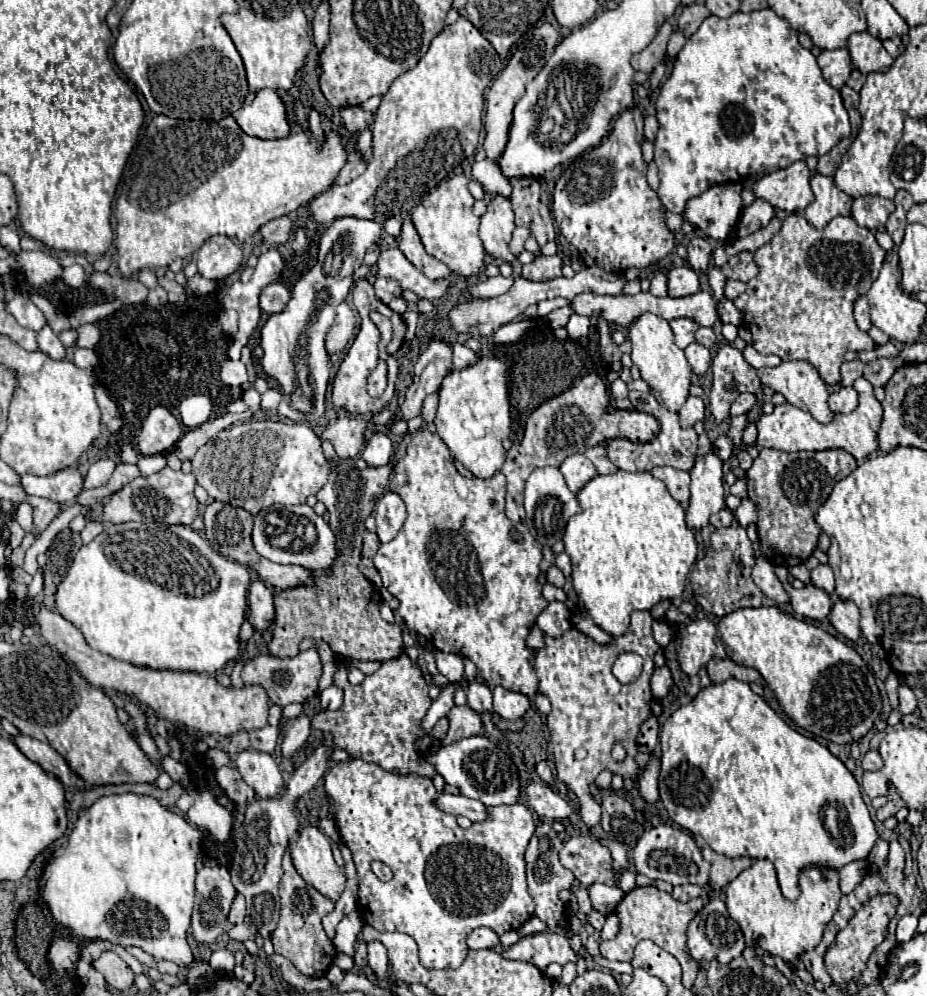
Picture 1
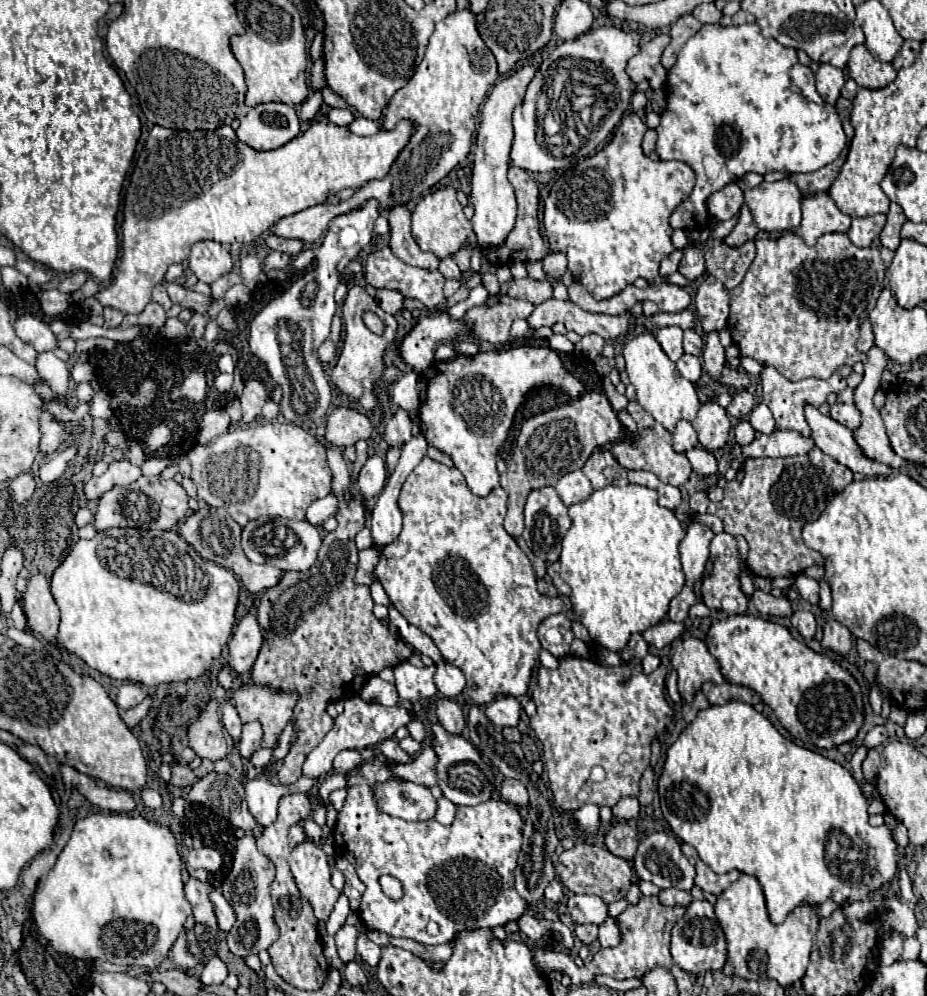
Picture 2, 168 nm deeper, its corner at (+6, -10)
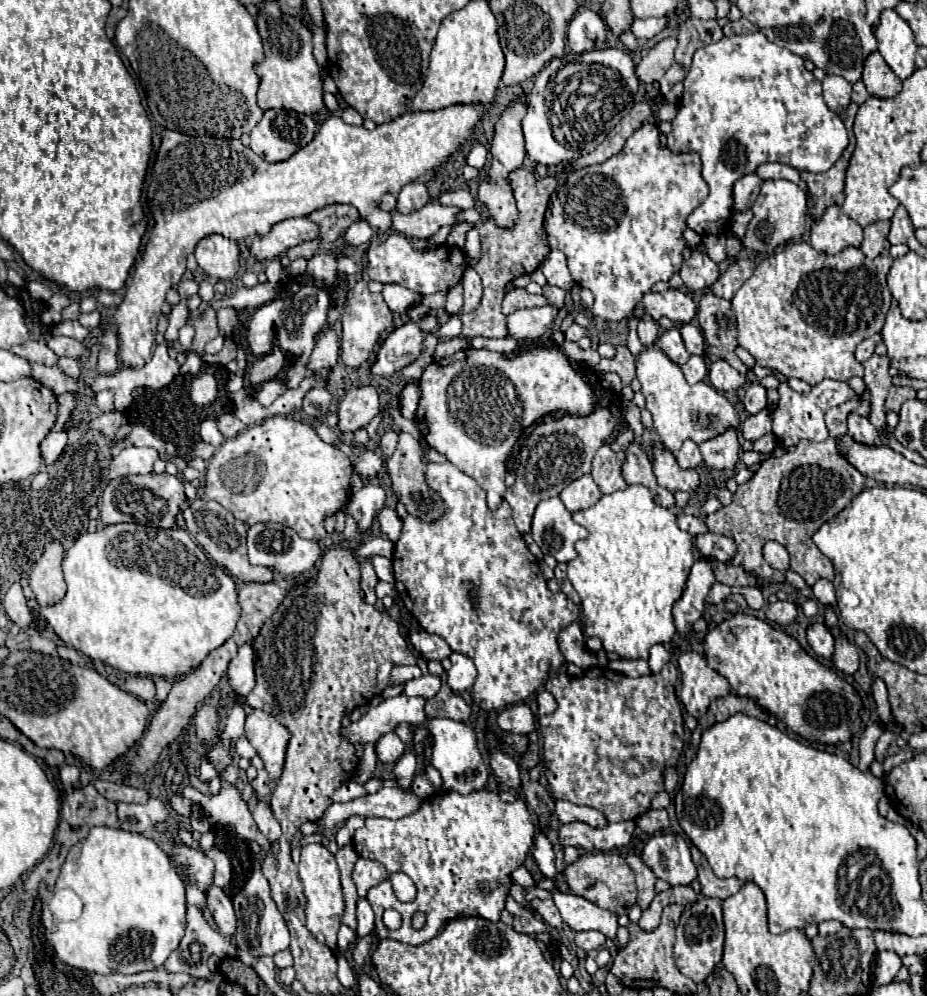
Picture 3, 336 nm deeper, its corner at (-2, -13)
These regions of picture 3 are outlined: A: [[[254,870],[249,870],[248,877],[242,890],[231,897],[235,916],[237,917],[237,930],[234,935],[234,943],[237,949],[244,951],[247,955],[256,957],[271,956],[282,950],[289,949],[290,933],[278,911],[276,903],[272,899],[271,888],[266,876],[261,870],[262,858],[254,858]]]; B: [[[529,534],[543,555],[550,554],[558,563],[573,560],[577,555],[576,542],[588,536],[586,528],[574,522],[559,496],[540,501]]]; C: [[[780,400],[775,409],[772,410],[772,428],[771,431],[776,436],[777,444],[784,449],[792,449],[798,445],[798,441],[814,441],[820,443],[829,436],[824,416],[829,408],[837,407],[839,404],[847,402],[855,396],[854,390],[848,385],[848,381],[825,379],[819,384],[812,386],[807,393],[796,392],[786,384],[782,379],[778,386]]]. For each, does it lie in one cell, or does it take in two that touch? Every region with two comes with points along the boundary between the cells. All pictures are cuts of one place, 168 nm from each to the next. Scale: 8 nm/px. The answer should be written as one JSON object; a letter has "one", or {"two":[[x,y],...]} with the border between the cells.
{"A":"one","B":"one","C":"one"}

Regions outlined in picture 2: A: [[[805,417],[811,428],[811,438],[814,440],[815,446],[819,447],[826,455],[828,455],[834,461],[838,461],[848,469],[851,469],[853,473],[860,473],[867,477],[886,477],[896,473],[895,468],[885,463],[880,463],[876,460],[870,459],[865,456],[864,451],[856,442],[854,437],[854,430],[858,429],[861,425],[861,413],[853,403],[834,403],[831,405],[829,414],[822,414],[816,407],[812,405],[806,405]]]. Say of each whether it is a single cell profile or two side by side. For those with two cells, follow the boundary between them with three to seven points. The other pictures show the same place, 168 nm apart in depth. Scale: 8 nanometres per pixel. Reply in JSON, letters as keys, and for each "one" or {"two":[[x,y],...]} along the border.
{"A":{"two":[[828,415],[845,425],[852,432]]}}

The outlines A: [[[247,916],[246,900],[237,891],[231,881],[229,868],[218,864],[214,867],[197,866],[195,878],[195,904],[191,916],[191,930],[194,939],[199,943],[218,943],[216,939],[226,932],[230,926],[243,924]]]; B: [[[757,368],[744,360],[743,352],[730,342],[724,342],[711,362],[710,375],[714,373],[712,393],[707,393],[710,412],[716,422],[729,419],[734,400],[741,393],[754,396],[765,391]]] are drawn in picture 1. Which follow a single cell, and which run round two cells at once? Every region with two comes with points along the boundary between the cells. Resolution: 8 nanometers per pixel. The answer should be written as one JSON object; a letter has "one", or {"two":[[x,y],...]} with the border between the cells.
{"A":{"two":[[236,893],[227,915],[227,921],[230,925]]},"B":"one"}

